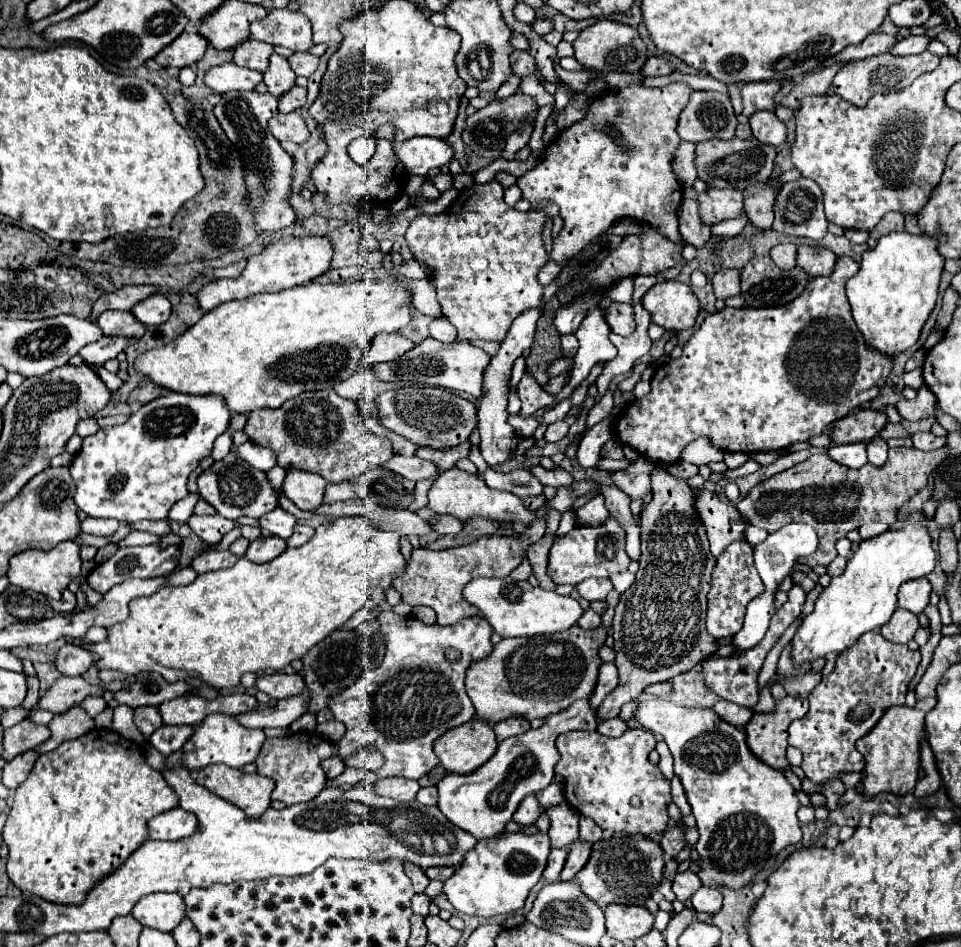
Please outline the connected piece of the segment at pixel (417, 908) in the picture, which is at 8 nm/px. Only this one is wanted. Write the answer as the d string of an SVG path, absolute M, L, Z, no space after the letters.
M421 893L421 895L415 895L415 897L411 899L411 909L413 909L415 915L427 917L427 915L429 915L429 903L431 903L431 901Z

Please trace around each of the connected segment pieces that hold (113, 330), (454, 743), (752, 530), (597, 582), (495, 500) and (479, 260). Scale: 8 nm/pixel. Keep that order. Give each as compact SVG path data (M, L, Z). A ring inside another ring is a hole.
M105 311L99 315L97 325L101 327L103 335L117 335L117 337L131 337L139 339L145 333L145 325L141 325L131 311Z
M471 719L459 727L445 731L435 743L433 751L441 765L451 773L471 773L481 767L497 749L497 739L489 723Z
M749 525L749 527L745 529L745 541L751 543L753 547L759 545L765 537L767 537L767 531L765 531L765 529L757 529L757 527L753 527L753 525Z
M585 579L577 585L577 591L587 601L605 601L607 593L613 589L609 579Z
M453 467L437 477L437 481L433 483L433 487L429 491L429 509L439 515L455 515L461 521L465 521L469 517L485 517L485 519L493 519L493 521L501 521L501 523L521 521L521 523L529 525L533 519L533 511L529 511L523 505L521 497L507 493L507 491L491 489L485 485L485 481L479 475L461 471L457 467Z
M497 181L483 185L473 183L471 187L461 189L459 197L451 205L451 211L447 209L437 215L417 215L405 233L407 247L411 249L413 257L419 263L425 263L431 271L429 279L437 291L441 311L455 325L459 341L481 339L501 343L517 315L543 305L543 285L539 285L537 273L549 259L541 239L547 215L541 209L519 213L505 203L503 193L505 189Z

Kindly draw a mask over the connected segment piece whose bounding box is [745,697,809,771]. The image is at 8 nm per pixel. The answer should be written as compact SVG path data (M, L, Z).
M785 697L783 701L777 701L773 713L755 713L745 727L745 737L751 753L773 769L783 771L785 767L791 767L785 757L787 727L793 719L803 717L807 707L807 699Z

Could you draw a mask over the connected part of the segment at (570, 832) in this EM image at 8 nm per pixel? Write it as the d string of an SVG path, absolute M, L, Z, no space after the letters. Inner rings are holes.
M567 803L561 805L553 805L549 809L545 809L549 819L551 819L551 827L549 827L549 839L553 847L567 847L573 841L577 841L577 833L579 833L579 813L577 809L569 807Z

